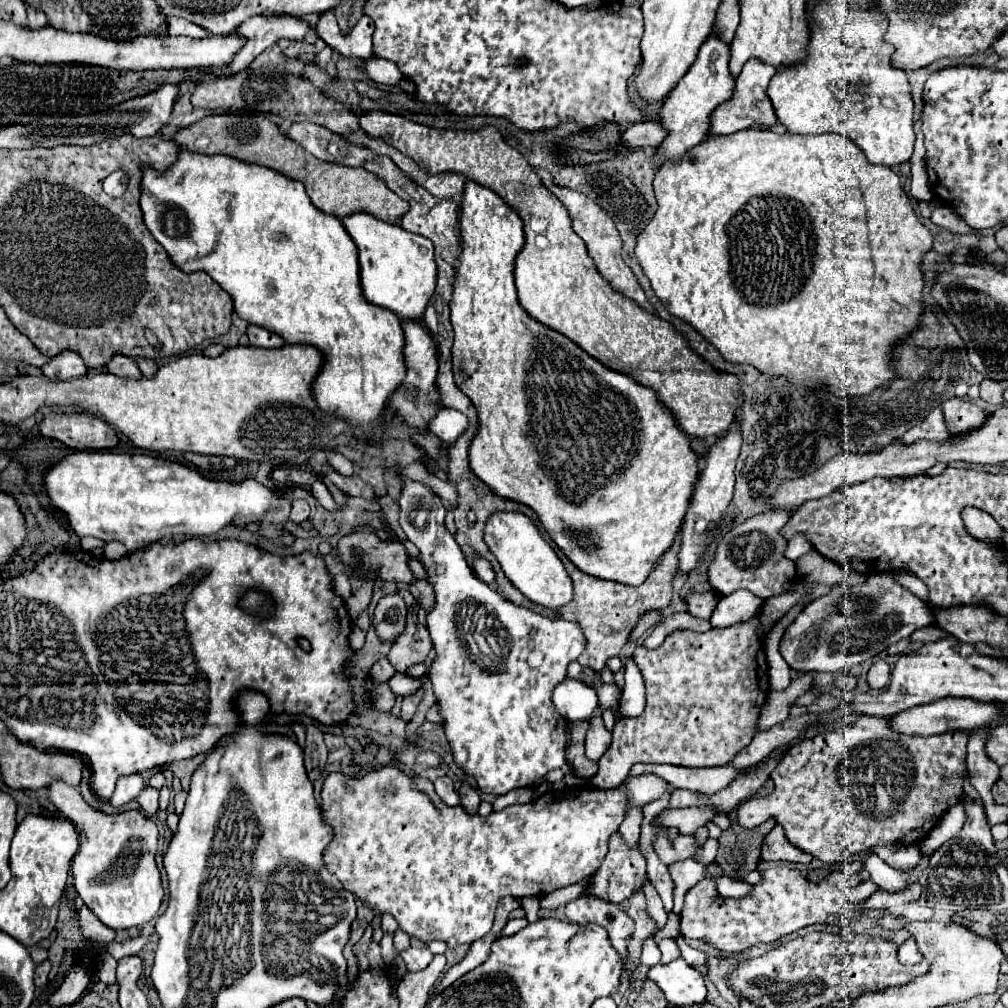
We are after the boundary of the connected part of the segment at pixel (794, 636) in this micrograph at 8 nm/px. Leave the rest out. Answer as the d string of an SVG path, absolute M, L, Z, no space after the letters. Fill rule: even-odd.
M872 574L862 584L834 586L828 594L814 598L810 604L806 604L796 620L786 628L780 642L780 654L794 672L838 672L870 660L872 656L884 652L890 644L896 644L898 640L908 638L912 632L930 626L930 622L932 618L928 606L902 584L898 584L894 576Z

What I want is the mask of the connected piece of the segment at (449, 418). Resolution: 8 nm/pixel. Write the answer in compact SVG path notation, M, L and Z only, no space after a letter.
M442 408L436 414L434 422L430 422L430 432L436 434L446 444L454 444L464 434L466 428L468 428L468 418L452 408Z

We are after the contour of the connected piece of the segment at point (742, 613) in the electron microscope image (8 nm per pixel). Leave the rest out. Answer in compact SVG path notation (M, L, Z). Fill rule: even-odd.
M736 590L730 596L722 596L712 618L710 624L714 628L722 628L722 626L734 626L740 622L746 622L750 616L754 618L764 606L764 600L750 594L748 590Z

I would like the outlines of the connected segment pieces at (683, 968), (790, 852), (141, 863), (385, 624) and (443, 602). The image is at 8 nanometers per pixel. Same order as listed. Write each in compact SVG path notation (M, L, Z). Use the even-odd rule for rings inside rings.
M676 958L666 966L654 966L648 980L654 980L660 986L672 1006L700 1004L706 1000L704 976L696 968L688 966L684 958Z
M774 826L770 830L770 834L764 838L762 844L762 860L770 862L770 860L786 860L786 862L800 862L800 864L808 864L812 862L810 854L790 846L786 842L786 836L782 834L780 826Z
M52 782L48 786L48 800L74 824L80 836L80 848L72 858L72 876L74 888L84 904L100 918L100 922L114 930L150 922L158 914L164 898L160 872L154 862L158 846L156 822L138 810L104 814L88 806L78 788L66 786L64 782Z
M400 594L380 598L374 610L374 628L382 640L394 640L406 626L406 604Z
M404 480L400 486L400 526L406 532L408 540L420 548L422 564L430 576L430 584L436 592L436 606L428 614L428 630L434 640L436 658L430 666L430 682L434 686L434 694L438 698L440 712L446 720L446 738L452 746L456 764L470 776L474 776L478 790L494 796L502 796L514 788L530 786L538 778L546 776L550 770L560 768L566 762L566 720L556 712L552 704L552 690L566 678L566 668L574 662L584 646L586 638L582 628L576 622L568 622L562 618L550 620L526 608L512 604L502 598L496 590L476 578L472 568L466 564L464 554L460 552L454 536L446 530L446 506L440 496L434 494L426 484ZM418 510L428 512L428 520L424 528L416 528L412 524ZM462 604L478 604L486 608L486 614L494 616L500 626L506 630L506 636L500 636L500 652L492 652L490 664L476 664L468 650L464 648L464 640L458 630L458 610Z

